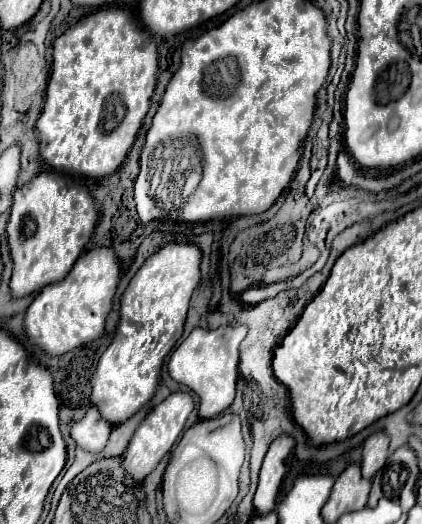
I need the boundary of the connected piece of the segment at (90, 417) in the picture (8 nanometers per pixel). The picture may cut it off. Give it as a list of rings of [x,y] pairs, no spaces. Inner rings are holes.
[[[91,407],[85,413],[85,417],[71,427],[71,437],[75,439],[75,443],[81,449],[99,453],[107,445],[111,429],[113,429],[113,425],[101,417],[99,409]]]

